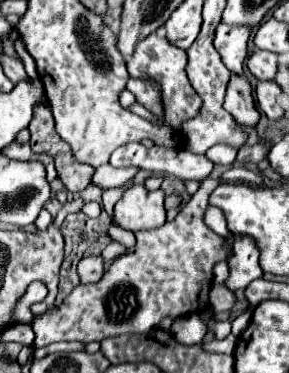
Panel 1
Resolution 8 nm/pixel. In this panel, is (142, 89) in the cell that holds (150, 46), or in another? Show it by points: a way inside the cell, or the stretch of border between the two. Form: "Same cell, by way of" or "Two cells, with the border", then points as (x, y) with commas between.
Two cells, with the border (129, 77), (139, 78), (142, 80), (153, 80), (153, 83), (159, 84), (161, 96), (160, 100), (163, 108), (162, 119)

